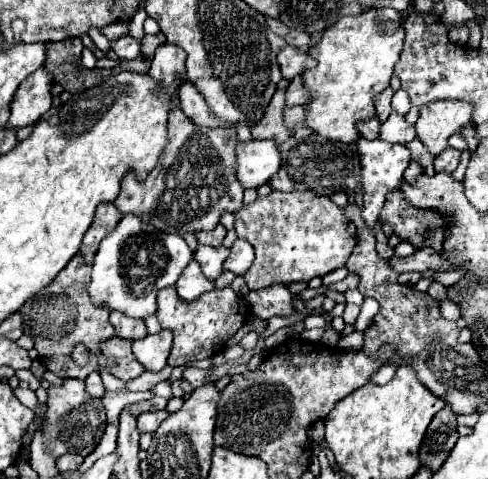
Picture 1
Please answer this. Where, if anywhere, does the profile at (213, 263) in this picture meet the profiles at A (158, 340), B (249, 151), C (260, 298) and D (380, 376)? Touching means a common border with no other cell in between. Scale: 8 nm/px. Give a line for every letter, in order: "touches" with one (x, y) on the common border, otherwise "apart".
A: apart
B: apart
C: apart
D: apart

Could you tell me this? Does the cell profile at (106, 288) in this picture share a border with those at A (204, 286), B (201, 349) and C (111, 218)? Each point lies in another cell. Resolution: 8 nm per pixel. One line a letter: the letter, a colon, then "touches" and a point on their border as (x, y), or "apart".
A: touches (182, 271)
B: touches (156, 296)
C: touches (105, 237)

